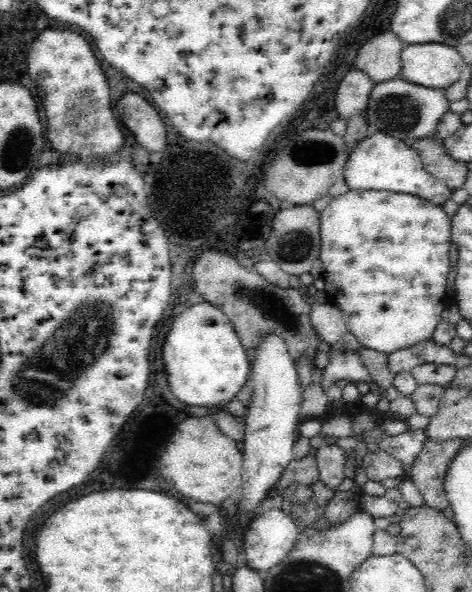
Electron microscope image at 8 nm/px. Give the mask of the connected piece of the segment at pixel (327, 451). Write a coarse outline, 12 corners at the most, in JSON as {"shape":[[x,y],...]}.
{"shape":[[324,442],[314,459],[319,480],[330,490],[345,478],[345,451]]}

